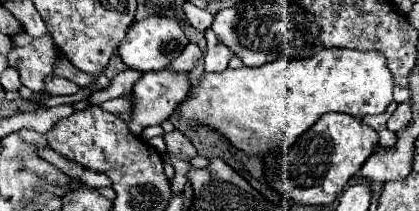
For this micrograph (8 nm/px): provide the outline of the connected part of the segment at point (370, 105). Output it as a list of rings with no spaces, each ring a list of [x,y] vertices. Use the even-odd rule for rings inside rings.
[[[347,48],[321,50],[307,60],[277,60],[259,68],[241,66],[239,70],[227,68],[217,74],[201,74],[201,80],[191,88],[189,96],[179,104],[179,122],[183,128],[207,126],[225,136],[237,150],[259,156],[277,146],[293,146],[297,138],[309,130],[325,112],[347,112],[351,116],[383,114],[393,100],[393,78],[385,66],[383,54],[359,52]]]

